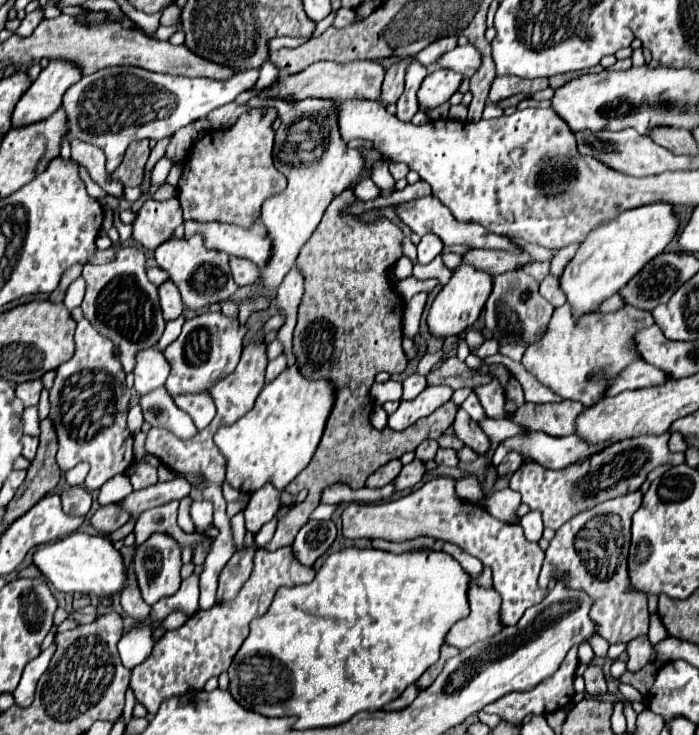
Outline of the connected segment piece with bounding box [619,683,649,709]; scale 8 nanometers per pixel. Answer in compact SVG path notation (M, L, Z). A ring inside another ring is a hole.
M621 683L619 685L619 693L625 697L625 699L629 699L629 701L641 701L643 705L645 705L645 709L649 709L647 705L647 699L645 699L645 695L641 695L635 687L631 687L631 685L625 685L625 683Z

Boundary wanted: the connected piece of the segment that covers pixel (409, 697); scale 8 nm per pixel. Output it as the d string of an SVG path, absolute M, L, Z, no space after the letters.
M411 685L411 687L407 687L407 689L405 689L405 691L403 691L403 693L393 701L393 703L389 703L385 709L387 709L387 711L397 711L397 709L407 707L407 705L409 705L417 695L419 695L419 691L421 691L419 685Z

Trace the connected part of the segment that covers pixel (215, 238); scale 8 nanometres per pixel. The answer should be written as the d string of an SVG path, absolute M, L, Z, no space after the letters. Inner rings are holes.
M257 219L251 229L243 229L229 223L195 223L185 221L185 237L201 235L203 243L211 249L219 249L229 255L247 257L259 267L265 265L265 261L271 257L271 243L267 239L267 233Z

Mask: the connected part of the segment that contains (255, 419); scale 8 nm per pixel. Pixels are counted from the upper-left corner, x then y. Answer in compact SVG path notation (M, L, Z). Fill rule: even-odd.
M297 365L287 367L275 381L271 381L263 387L263 391L259 393L259 397L255 401L255 407L247 415L243 415L237 423L233 423L229 427L221 427L215 433L215 445L219 447L221 455L227 461L227 483L243 493L255 493L259 487L263 487L263 483L267 479L273 481L273 485L277 489L287 487L309 465L309 461L319 445L319 439L321 439L325 421L331 413L333 401L335 401L335 391L329 381L315 383L315 381L305 379L299 373Z

